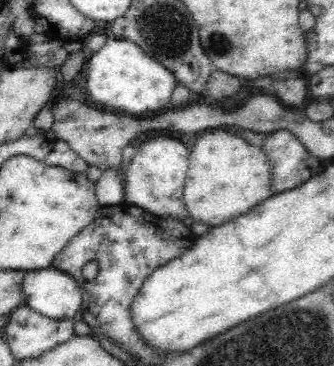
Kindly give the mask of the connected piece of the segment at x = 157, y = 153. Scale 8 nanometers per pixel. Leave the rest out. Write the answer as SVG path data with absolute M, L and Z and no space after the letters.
M175 138L151 139L137 147L137 154L127 163L127 185L123 185L122 201L135 205L153 216L168 215L173 219L189 216L184 202L184 181L189 169L190 151Z

